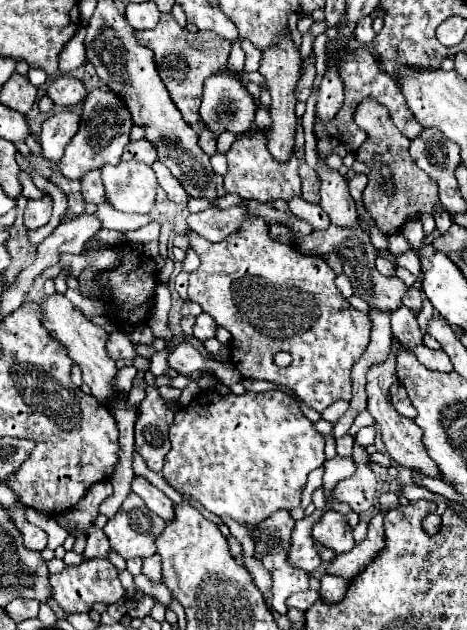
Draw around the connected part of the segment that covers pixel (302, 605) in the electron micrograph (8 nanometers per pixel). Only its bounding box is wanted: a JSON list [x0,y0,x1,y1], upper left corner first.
[288,576,320,610]

